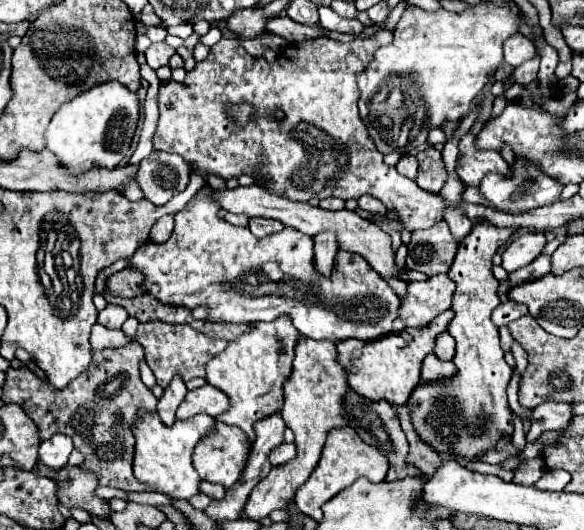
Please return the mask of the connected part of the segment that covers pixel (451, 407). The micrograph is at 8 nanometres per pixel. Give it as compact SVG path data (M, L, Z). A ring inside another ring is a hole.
M487 221L475 223L471 235L463 237L463 241L459 243L457 257L447 273L457 285L451 305L455 317L449 323L449 333L457 341L457 353L453 361L459 371L453 379L417 385L415 391L411 393L411 399L407 401L419 437L431 447L435 447L443 461L447 461L447 455L451 451L465 459L477 459L481 451L495 447L501 435L513 433L511 409L505 393L513 369L503 359L505 353L499 345L499 329L491 321L491 311L501 303L497 297L499 281L493 277L491 259L497 253L497 249L511 239L515 231L517 231L515 227L495 227ZM483 417L489 417L485 433L481 437L471 437L465 431L467 429L465 423Z

